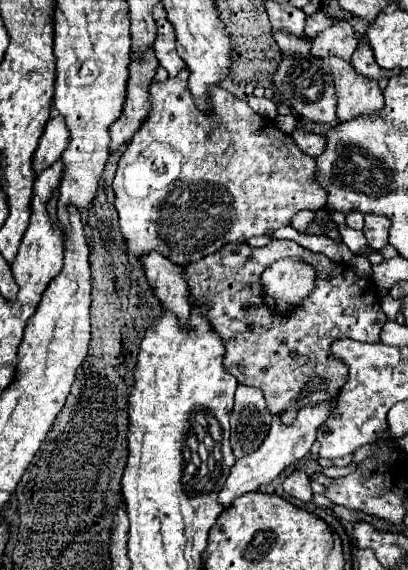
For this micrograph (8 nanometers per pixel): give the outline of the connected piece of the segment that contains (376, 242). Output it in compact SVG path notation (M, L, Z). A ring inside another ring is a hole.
M367 214L367 216L365 216L365 228L363 228L365 238L367 238L367 244L369 244L373 250L381 250L383 246L387 246L389 228L391 228L391 222L389 222L385 216Z

